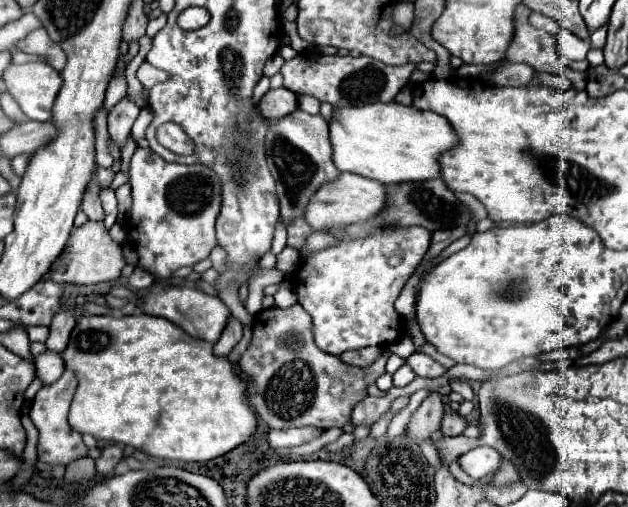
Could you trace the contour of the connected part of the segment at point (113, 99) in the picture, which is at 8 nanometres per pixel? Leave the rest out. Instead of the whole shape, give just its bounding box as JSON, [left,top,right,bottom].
[104,77,126,111]

